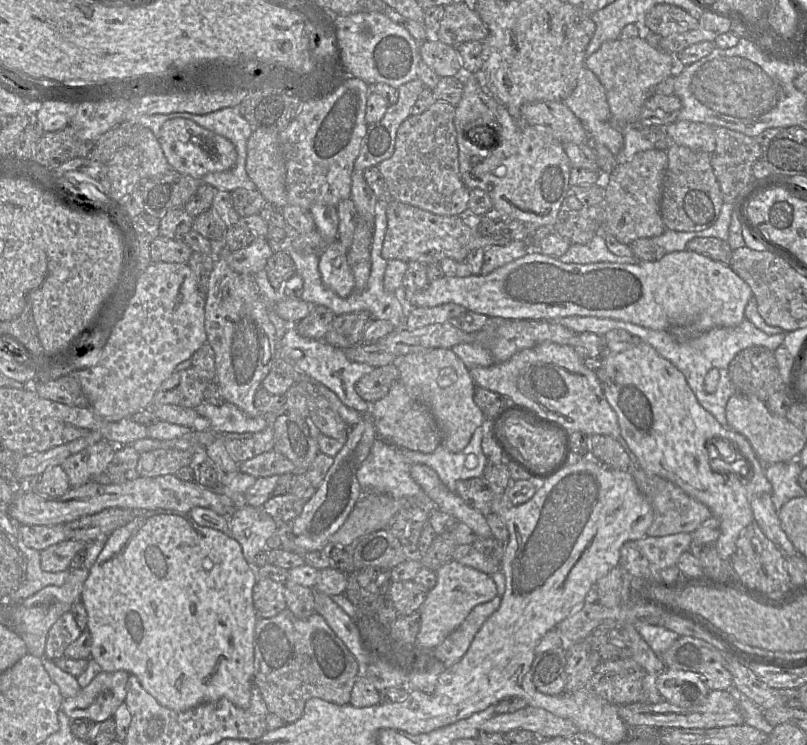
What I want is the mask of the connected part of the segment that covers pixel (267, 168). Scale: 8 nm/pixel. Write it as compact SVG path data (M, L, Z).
M257 128L247 141L247 175L266 201L282 209L288 204L286 169L279 146L279 132Z

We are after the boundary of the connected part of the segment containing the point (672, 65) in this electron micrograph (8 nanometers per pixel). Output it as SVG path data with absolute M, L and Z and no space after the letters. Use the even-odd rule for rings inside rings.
M643 37L618 38L604 42L585 60L589 68L605 88L613 119L620 124L634 124L653 88L673 75L678 69L674 55L652 47Z

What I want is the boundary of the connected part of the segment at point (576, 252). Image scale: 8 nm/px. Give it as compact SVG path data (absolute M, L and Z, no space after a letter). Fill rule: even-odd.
M602 233L596 234L586 244L571 244L567 252L558 258L563 263L591 264L599 262L638 264L635 256L617 256L609 251Z

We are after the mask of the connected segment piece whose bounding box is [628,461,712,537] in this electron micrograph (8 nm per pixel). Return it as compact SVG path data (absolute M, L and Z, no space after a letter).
M630 461L630 472L638 490L650 503L654 512L654 520L646 535L662 537L682 532L694 532L705 520L712 516L710 509L702 502L688 495L683 489L662 477L645 472L638 464Z

